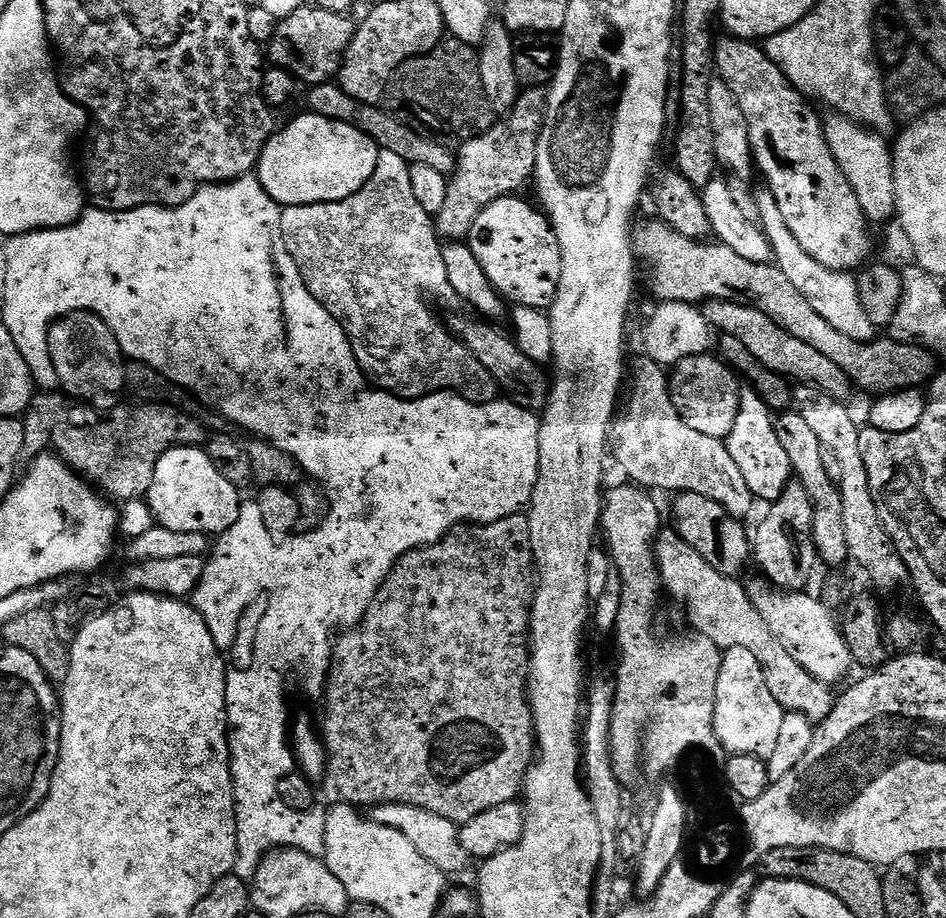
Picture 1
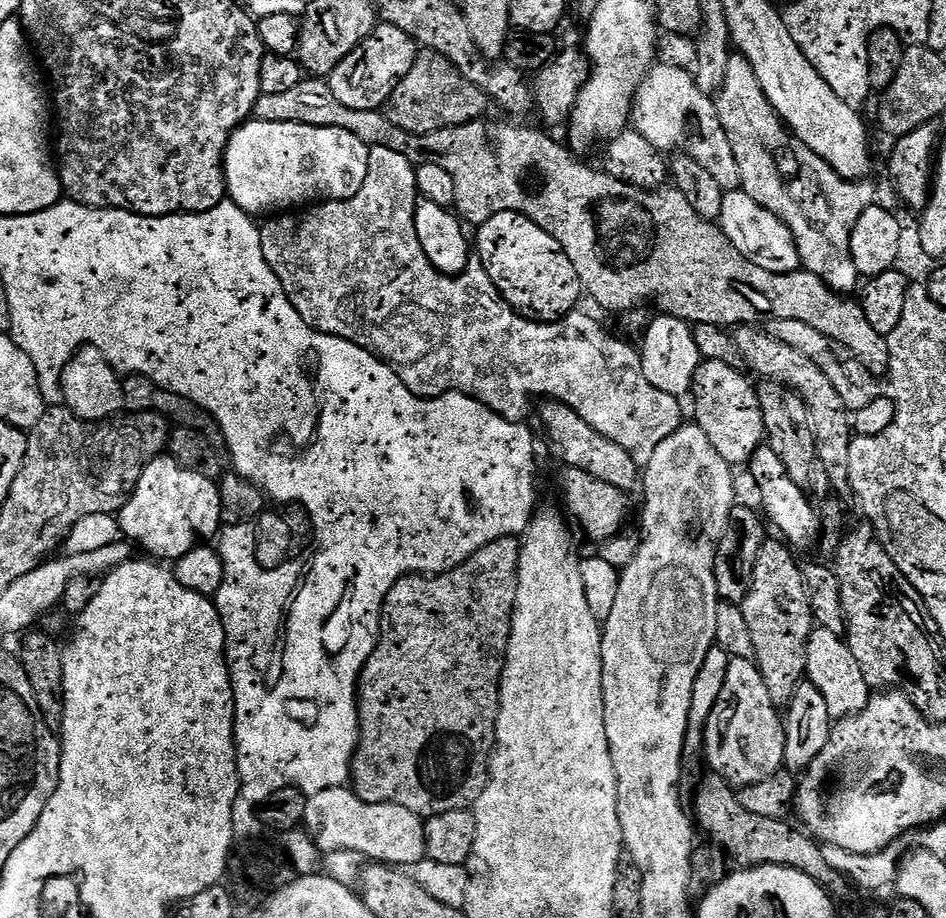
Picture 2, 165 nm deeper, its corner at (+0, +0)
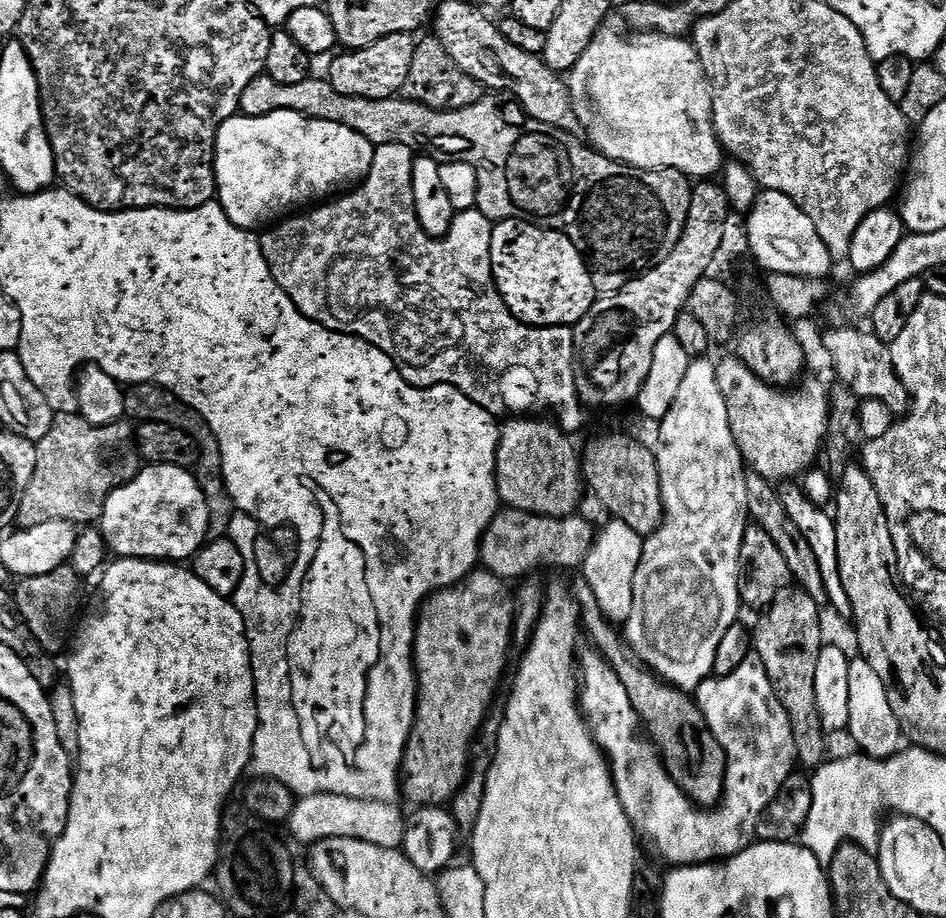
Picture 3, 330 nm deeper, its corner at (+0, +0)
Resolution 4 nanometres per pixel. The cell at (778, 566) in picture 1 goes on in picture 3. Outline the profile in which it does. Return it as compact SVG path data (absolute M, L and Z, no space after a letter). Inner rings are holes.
M792 591L773 601L763 613L765 616L761 618L756 632L754 628L754 655L762 662L762 666L766 666L766 674L770 678L774 694L778 702L782 702L790 718L797 761L801 765L805 764L803 765L805 769L815 770L825 763L829 755L827 754L829 737L820 720L820 711L816 709L814 690L814 674L818 670L818 658L820 651L826 647L824 628L820 625L822 608L805 592Z

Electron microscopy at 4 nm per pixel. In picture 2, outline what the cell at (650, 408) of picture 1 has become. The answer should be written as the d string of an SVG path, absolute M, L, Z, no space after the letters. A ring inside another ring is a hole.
M371 146L368 177L366 182L362 182L362 190L358 190L358 194L354 194L354 198L320 202L315 206L293 211L291 214L277 215L267 221L267 223L269 222L268 228L266 224L262 232L266 260L270 262L272 268L275 268L277 276L283 280L284 289L288 292L292 305L299 312L306 313L307 319L321 332L328 332L332 336L341 336L347 340L352 340L363 348L367 348L368 351L375 352L380 359L388 361L393 368L399 371L400 379L403 380L404 385L416 396L431 398L447 392L464 392L467 396L473 396L475 400L481 400L487 408L493 408L495 412L507 417L508 420L518 421L523 421L524 415L531 410L532 396L561 400L566 406L578 410L578 414L582 414L582 418L586 418L586 422L590 422L590 426L594 426L594 430L598 430L606 438L618 442L618 446L622 446L632 453L637 461L648 461L654 449L664 442L670 434L676 433L679 428L683 427L684 418L682 416L684 412L681 399L660 390L658 386L654 386L650 381L644 379L641 375L641 353L637 349L635 352L626 341L619 340L618 337L604 332L603 326L594 317L587 316L583 310L569 312L567 316L551 322L541 322L539 319L529 318L513 308L504 299L503 292L497 288L493 280L487 278L475 280L472 274L448 276L436 269L432 265L432 260L426 258L426 250L422 250L422 242L418 238L418 230L416 229L416 206L418 203L416 169L417 165L405 153L390 150L386 146Z

